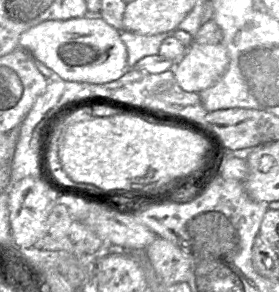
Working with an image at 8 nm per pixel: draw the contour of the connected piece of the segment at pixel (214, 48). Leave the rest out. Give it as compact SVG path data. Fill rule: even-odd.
M192 42L172 69L177 83L187 92L200 93L214 85L225 73L229 57L221 44Z

